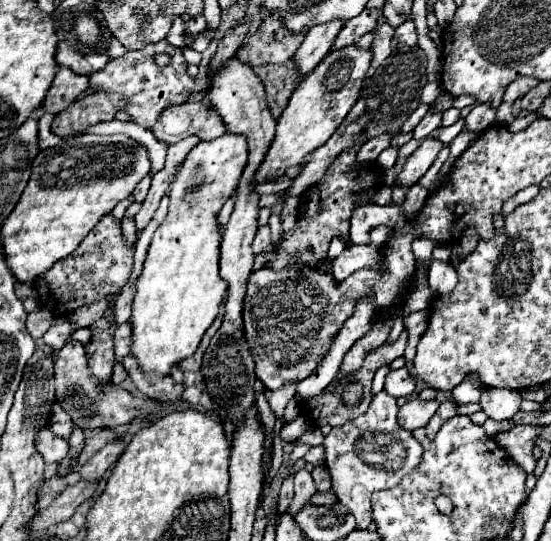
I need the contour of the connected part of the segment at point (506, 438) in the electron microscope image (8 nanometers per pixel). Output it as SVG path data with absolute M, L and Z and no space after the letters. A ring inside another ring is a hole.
M513 426L509 432L499 432L495 440L529 474L535 470L535 458L531 454L535 436L535 426Z

